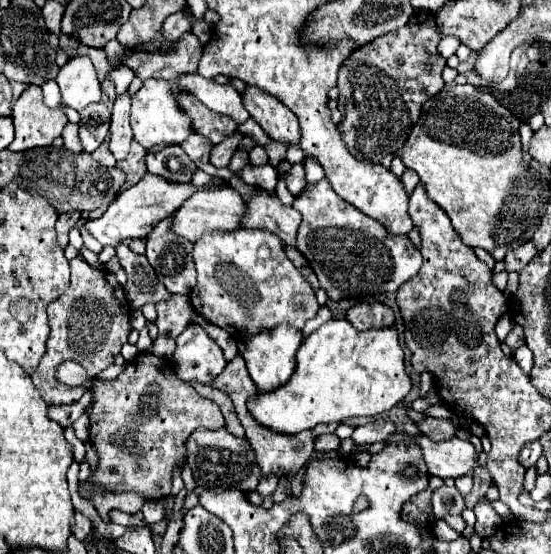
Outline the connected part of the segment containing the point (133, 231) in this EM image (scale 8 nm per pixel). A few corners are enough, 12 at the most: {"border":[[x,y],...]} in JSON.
{"border":[[147,172],[83,228],[101,246],[145,238],[197,188]]}

